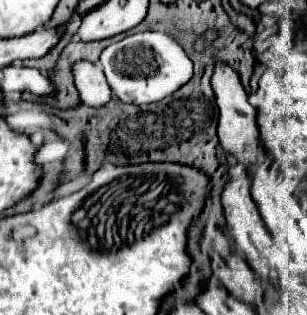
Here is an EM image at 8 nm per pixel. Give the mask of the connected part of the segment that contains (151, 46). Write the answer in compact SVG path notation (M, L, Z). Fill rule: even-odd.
M137 32L121 42L107 46L101 54L101 66L113 94L125 104L153 104L171 96L179 86L191 80L193 62L185 50L163 32Z

